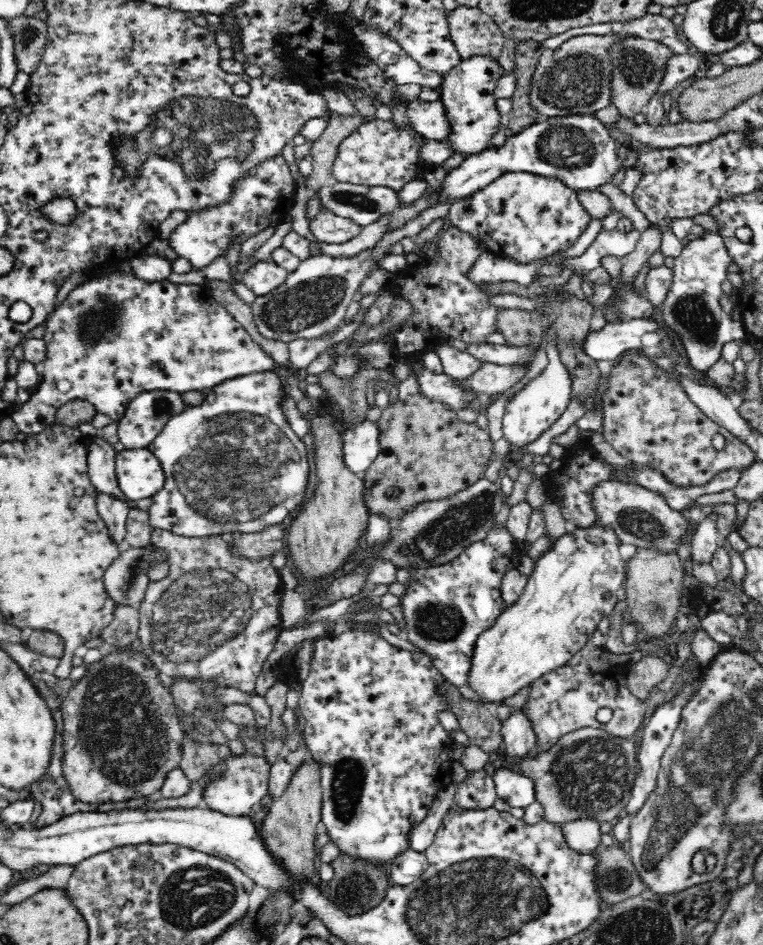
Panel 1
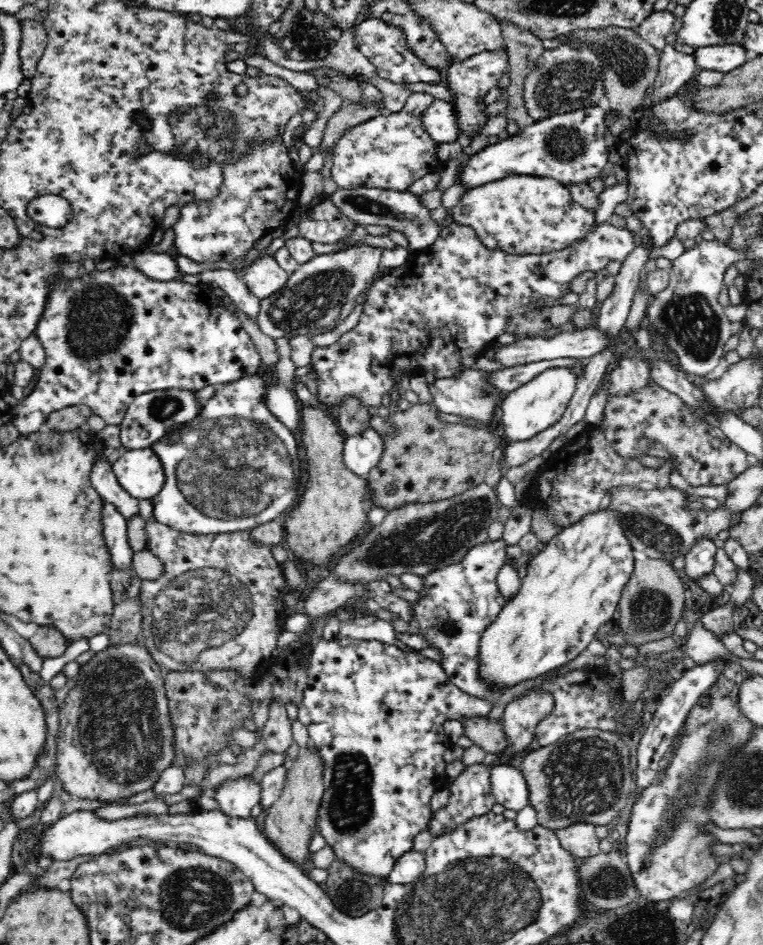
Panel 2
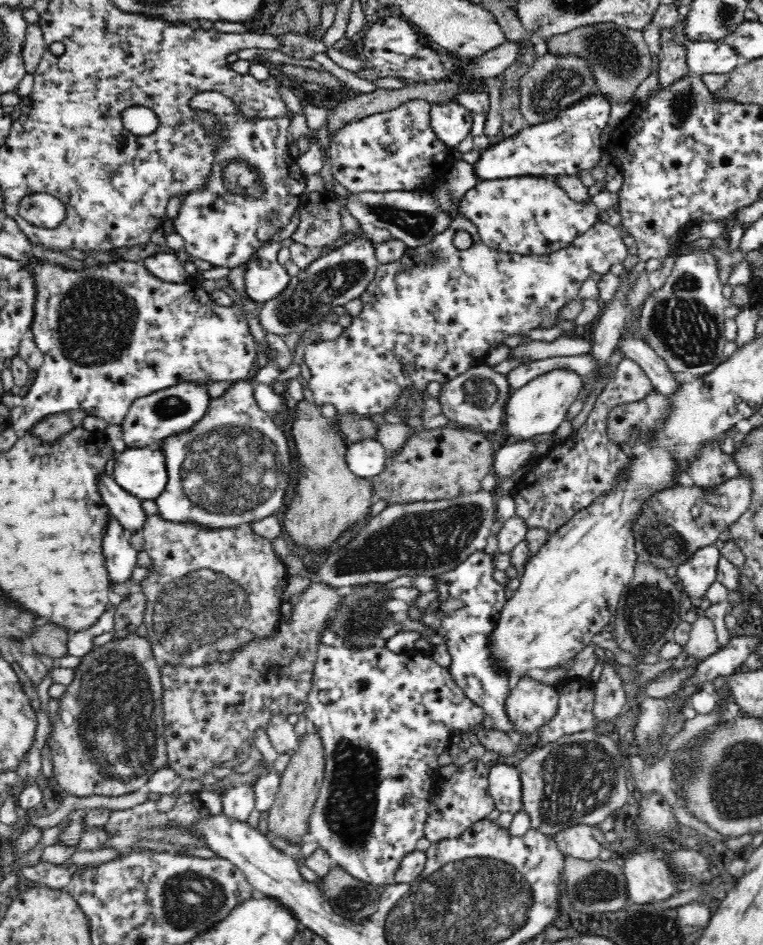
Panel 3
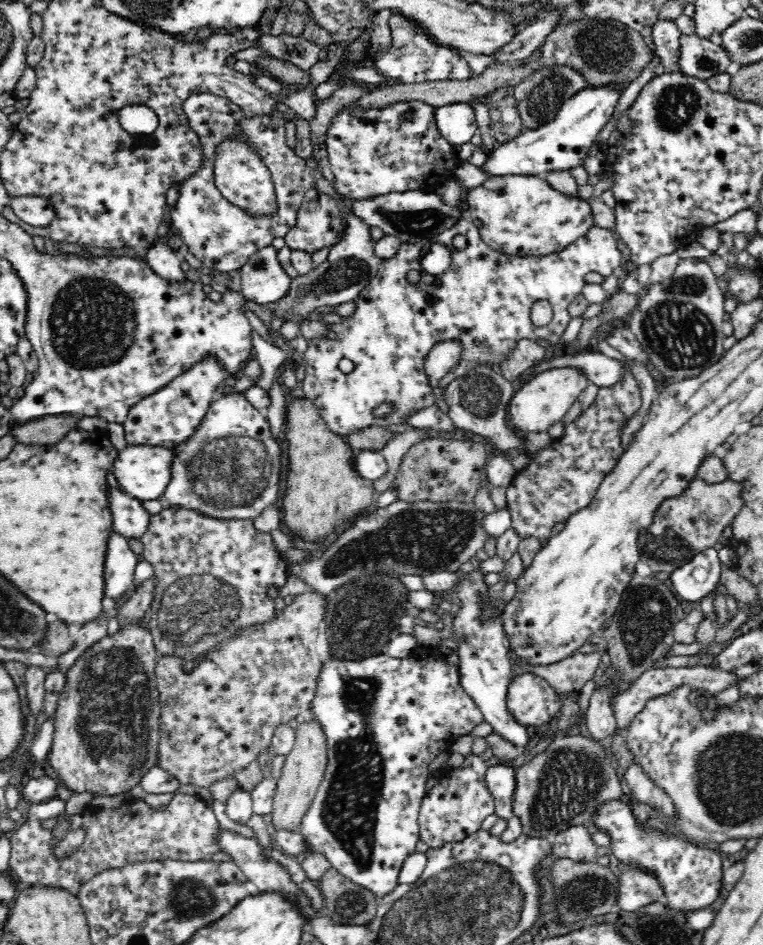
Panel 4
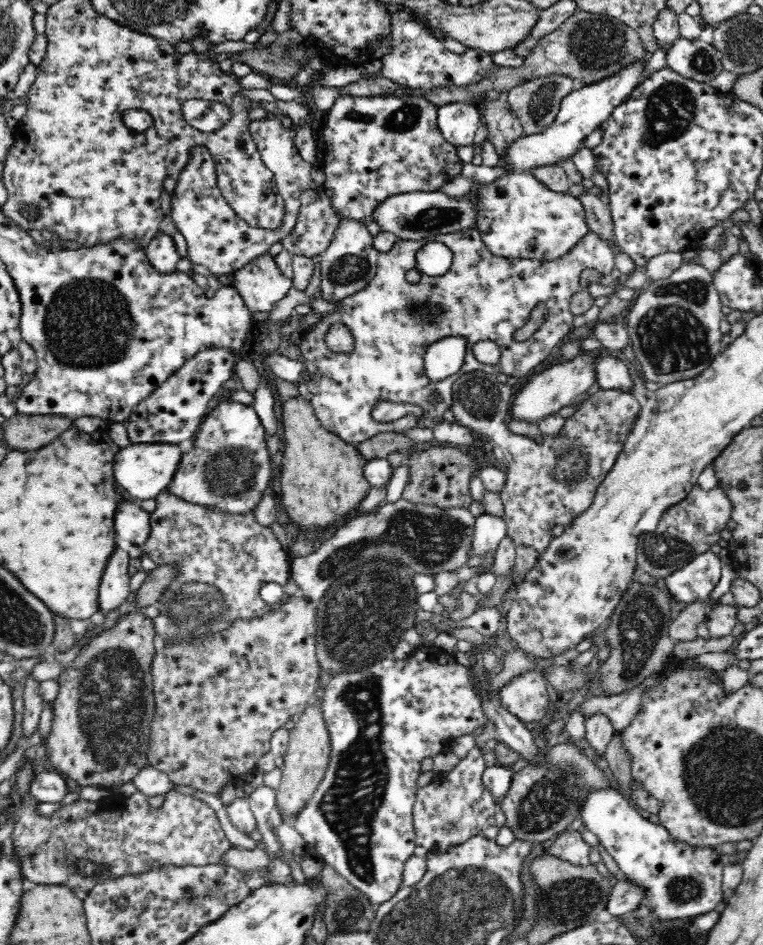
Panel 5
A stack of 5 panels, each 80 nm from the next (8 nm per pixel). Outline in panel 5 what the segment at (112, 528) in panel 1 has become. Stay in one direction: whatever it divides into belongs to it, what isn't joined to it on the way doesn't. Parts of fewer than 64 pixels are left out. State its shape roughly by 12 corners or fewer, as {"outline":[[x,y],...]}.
{"outline":[[117,546],[102,576],[99,613],[130,597],[130,558]]}

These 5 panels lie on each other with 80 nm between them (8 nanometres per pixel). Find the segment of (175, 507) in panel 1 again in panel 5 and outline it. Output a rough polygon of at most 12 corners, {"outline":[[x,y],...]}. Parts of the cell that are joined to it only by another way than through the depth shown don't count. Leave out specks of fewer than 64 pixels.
{"outline":[[218,403],[171,491],[242,514],[269,476],[254,407]]}

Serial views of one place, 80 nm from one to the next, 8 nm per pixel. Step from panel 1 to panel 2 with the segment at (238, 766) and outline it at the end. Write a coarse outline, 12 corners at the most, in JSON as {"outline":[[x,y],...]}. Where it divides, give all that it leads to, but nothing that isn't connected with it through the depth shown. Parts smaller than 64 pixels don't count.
{"outline":[[246,778],[224,782],[214,798],[220,811],[248,818],[260,786]]}

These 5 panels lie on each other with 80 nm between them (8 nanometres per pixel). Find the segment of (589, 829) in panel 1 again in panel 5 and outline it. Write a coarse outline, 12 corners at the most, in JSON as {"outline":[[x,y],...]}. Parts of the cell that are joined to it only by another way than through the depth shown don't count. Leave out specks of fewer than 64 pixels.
{"outline":[[564,831],[548,854],[583,867],[591,846],[580,832]]}

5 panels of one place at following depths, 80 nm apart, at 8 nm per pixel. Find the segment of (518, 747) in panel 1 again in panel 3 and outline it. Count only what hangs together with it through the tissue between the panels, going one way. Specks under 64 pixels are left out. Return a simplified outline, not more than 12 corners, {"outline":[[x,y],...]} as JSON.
{"outline":[[540,676],[519,678],[505,706],[521,736],[544,726],[560,702]]}

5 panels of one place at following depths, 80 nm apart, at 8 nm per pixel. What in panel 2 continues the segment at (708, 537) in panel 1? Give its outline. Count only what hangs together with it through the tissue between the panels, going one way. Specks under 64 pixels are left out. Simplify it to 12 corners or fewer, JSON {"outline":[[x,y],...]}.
{"outline":[[700,539],[685,554],[684,575],[699,585],[713,574],[712,539]]}

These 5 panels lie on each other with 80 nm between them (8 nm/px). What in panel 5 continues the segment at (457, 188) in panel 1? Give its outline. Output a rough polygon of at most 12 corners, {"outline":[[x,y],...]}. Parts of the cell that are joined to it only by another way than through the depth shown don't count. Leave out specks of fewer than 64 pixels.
{"outline":[[644,58],[561,101],[552,126],[510,146],[508,170],[557,164],[644,79]]}

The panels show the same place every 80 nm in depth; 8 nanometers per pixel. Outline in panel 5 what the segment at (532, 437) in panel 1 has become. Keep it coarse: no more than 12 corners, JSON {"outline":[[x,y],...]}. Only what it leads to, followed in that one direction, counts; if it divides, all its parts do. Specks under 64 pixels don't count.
{"outline":[[602,352],[552,365],[512,399],[512,418],[538,424],[596,380]]}

